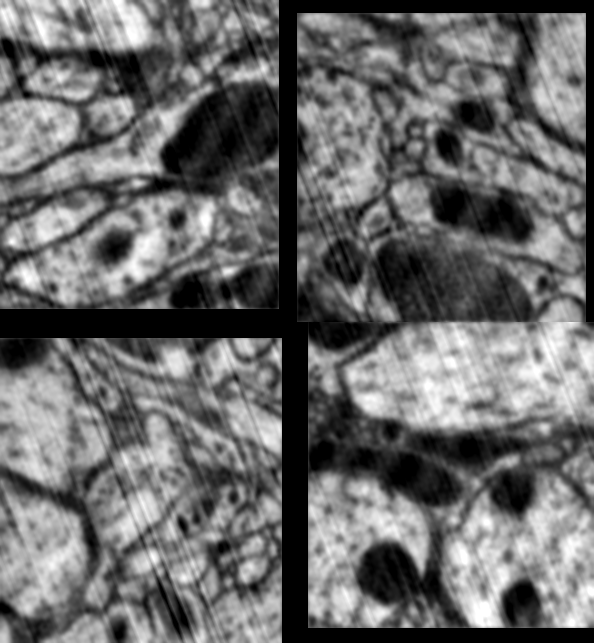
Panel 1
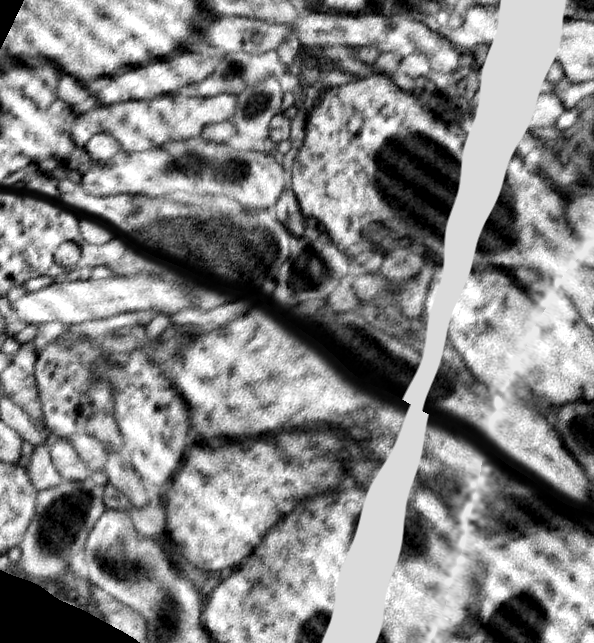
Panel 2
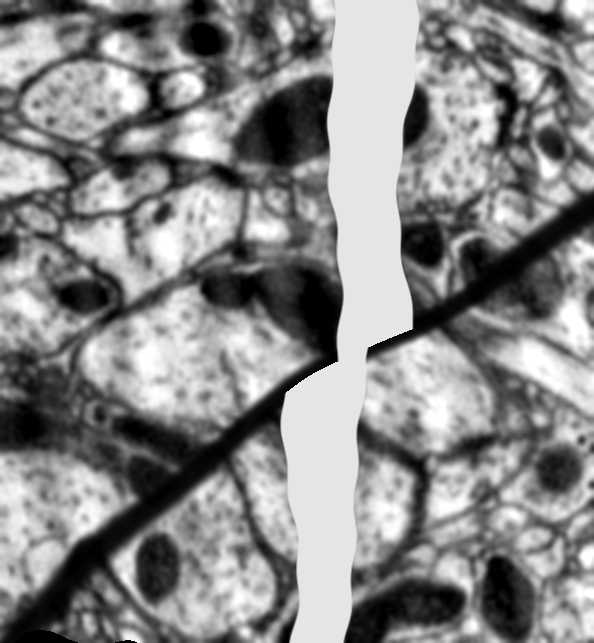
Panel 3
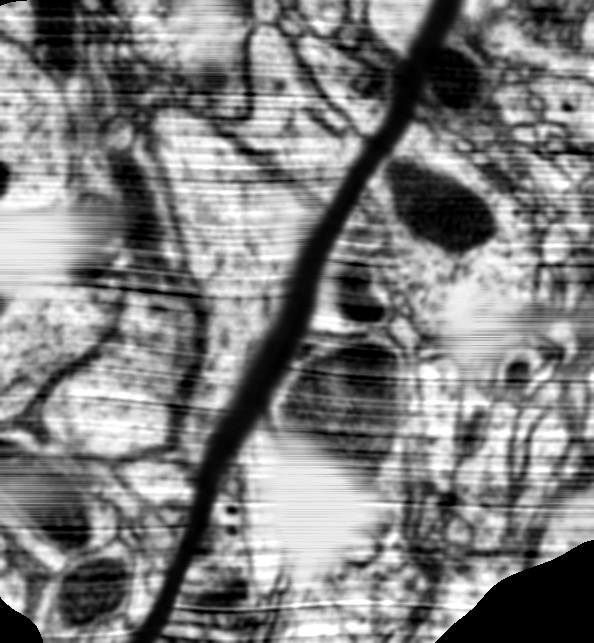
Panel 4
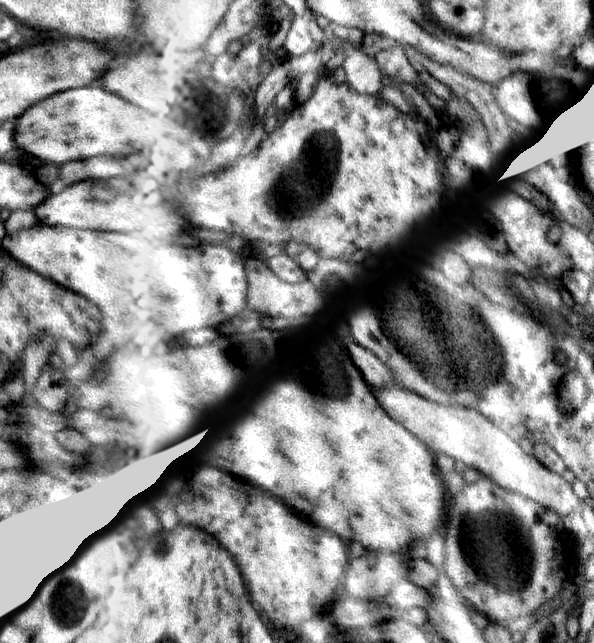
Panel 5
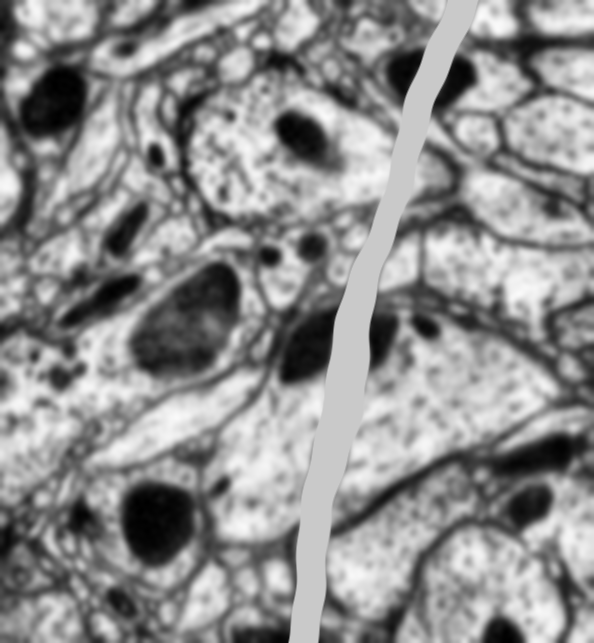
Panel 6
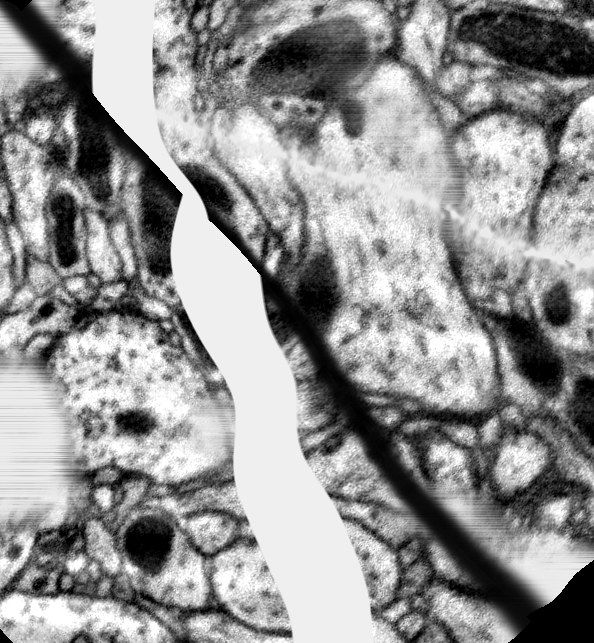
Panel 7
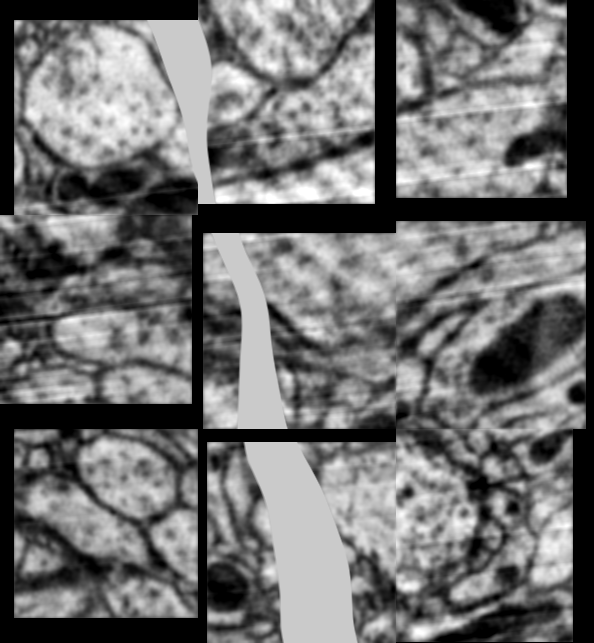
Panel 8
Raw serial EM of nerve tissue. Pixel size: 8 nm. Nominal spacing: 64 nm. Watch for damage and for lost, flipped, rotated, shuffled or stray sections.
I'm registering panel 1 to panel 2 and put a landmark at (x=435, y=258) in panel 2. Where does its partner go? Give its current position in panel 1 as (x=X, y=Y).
(x=215, y=189)

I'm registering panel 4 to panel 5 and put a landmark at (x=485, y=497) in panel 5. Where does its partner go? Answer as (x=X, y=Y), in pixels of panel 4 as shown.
(x=223, y=502)

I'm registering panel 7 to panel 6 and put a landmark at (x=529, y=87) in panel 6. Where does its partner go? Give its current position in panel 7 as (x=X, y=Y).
(x=211, y=605)

